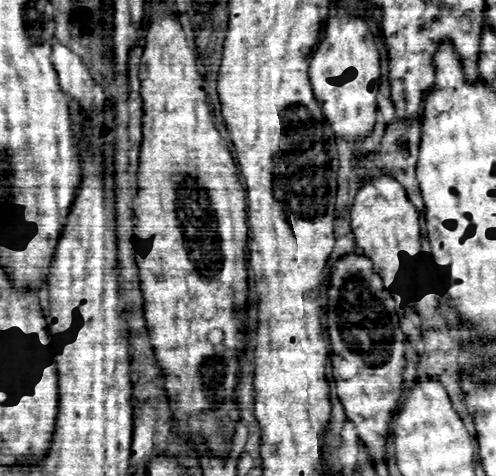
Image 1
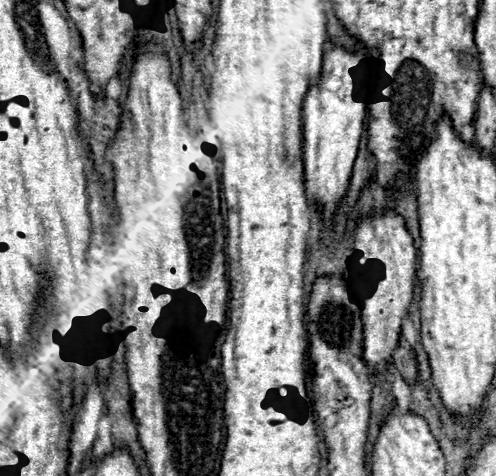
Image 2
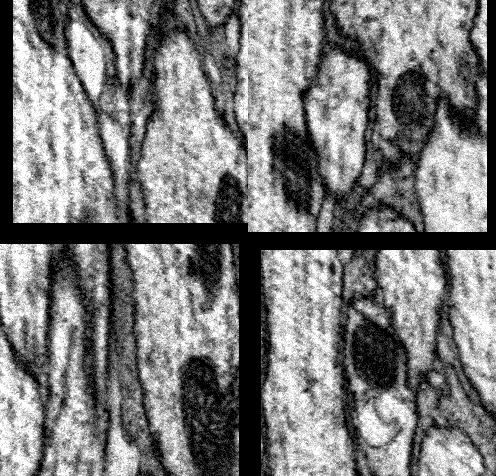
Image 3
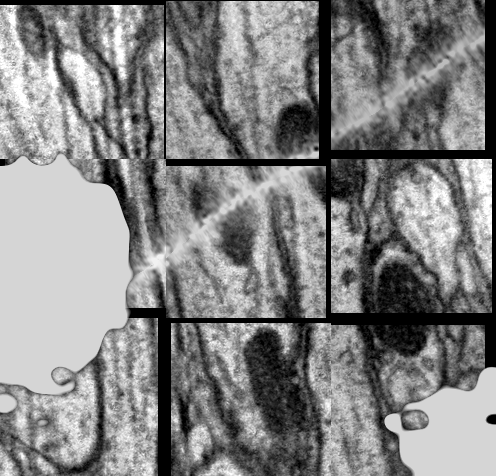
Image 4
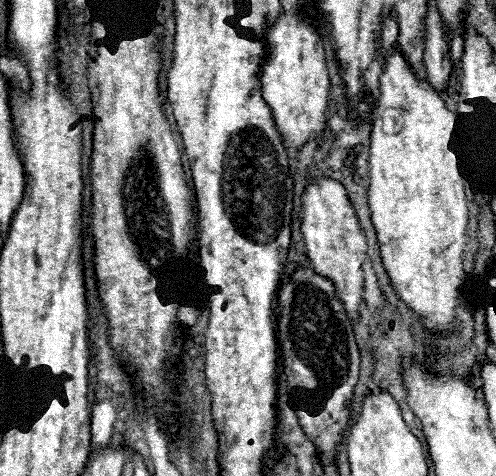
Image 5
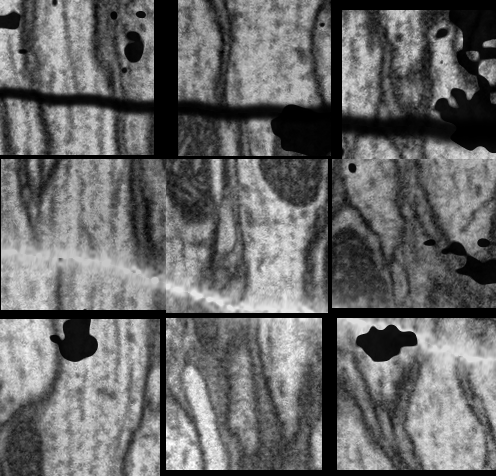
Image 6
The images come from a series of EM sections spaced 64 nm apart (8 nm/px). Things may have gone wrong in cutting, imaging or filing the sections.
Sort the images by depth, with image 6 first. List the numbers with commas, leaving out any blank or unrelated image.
6, 5, 1, 4, 3, 2

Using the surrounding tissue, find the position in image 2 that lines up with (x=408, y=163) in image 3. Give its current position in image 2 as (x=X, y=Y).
(x=404, y=151)

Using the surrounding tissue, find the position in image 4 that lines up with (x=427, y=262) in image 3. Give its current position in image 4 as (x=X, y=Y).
(x=448, y=210)

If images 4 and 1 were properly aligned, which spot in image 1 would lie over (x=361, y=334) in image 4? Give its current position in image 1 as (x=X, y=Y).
(x=324, y=342)

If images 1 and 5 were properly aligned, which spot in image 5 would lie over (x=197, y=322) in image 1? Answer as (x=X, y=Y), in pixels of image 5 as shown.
(x=149, y=325)

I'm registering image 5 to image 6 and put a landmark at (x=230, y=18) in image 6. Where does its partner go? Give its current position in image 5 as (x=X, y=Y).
(x=176, y=20)

